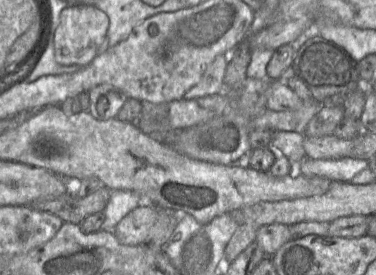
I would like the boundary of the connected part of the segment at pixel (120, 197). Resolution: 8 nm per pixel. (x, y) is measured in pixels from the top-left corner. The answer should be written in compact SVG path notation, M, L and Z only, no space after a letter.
M114 190L111 192L109 201L104 209L105 220L101 230L114 231L117 224L133 209L148 203L140 194L130 190Z

